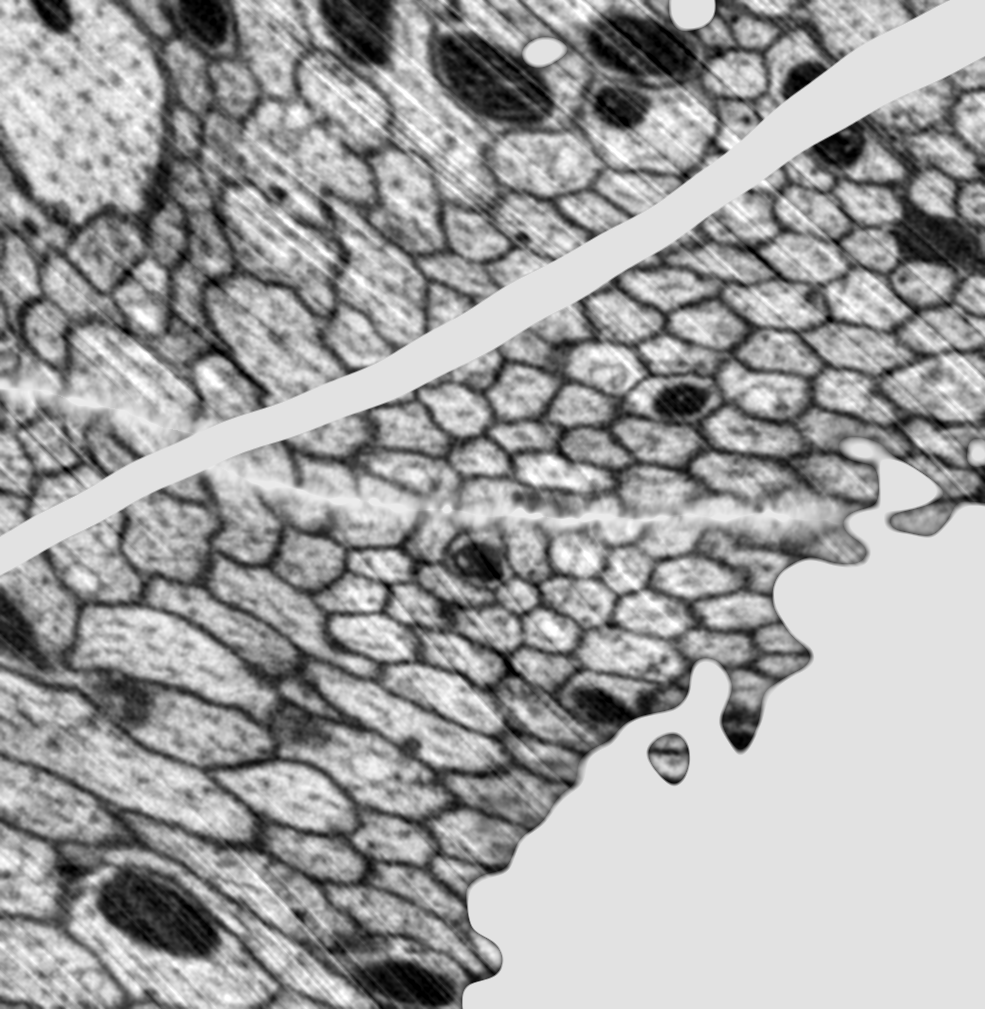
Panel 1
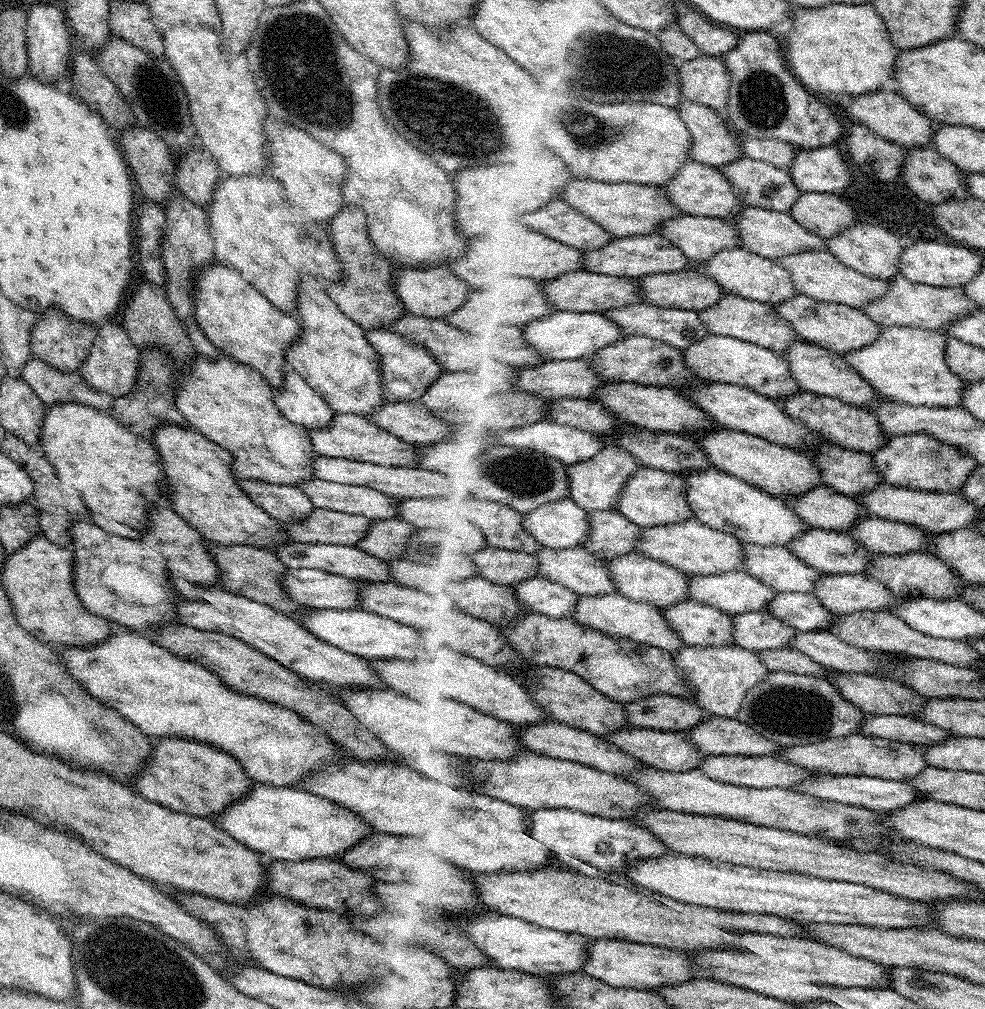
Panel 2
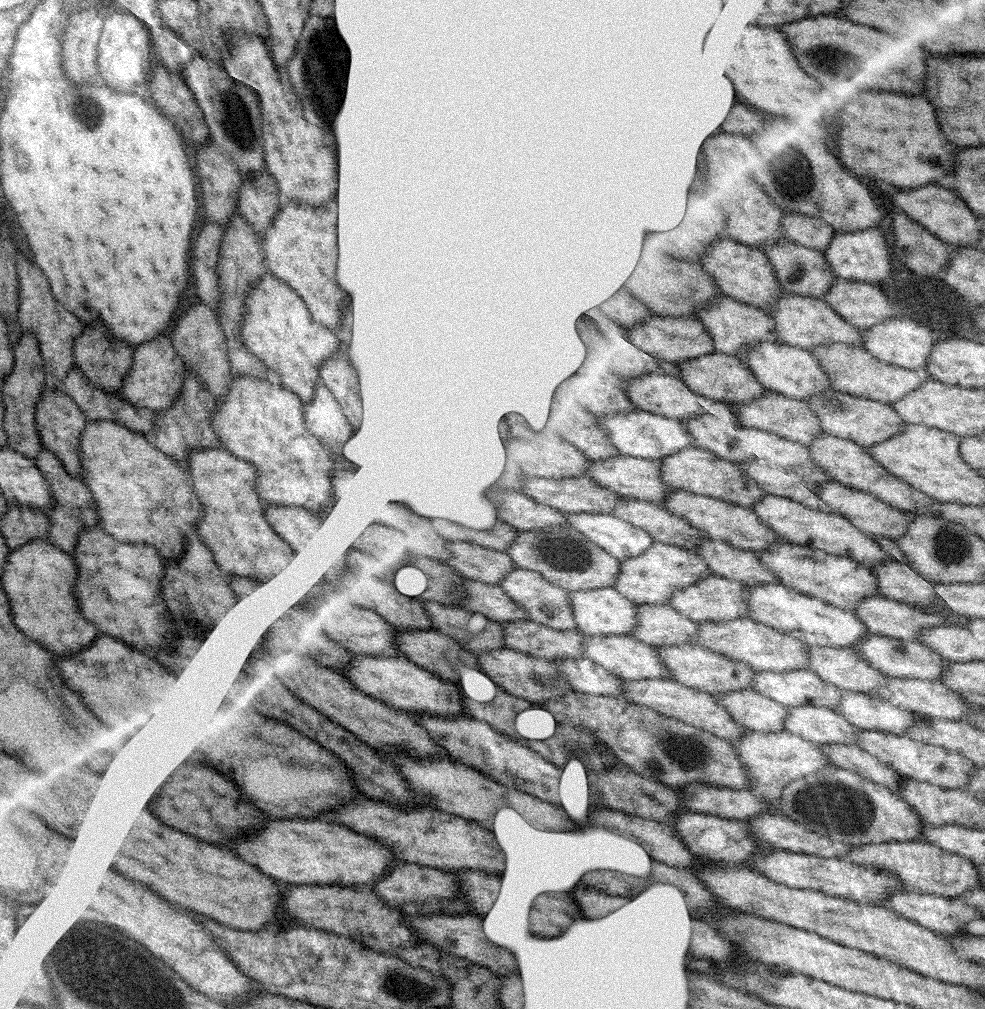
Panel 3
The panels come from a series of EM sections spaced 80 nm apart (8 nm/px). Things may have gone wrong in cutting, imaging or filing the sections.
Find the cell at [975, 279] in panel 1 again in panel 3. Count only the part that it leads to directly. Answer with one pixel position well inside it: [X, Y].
[958, 363]

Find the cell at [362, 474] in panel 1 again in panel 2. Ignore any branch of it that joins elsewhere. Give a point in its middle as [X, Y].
[352, 499]

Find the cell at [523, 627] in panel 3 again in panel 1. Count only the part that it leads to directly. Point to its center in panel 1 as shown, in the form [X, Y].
[515, 595]

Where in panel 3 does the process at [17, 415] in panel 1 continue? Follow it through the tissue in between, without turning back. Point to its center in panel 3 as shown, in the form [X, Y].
[23, 484]

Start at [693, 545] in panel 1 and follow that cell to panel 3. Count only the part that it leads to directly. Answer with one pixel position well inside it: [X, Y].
[713, 598]

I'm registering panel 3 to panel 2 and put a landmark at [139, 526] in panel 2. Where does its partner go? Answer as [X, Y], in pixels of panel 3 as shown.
[155, 542]

